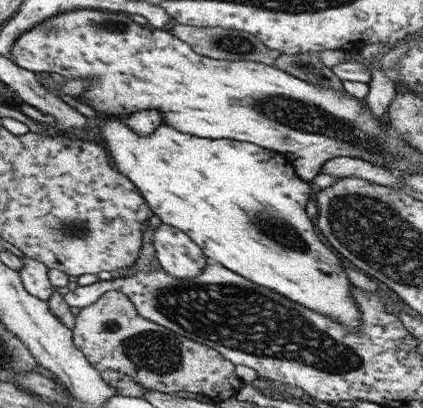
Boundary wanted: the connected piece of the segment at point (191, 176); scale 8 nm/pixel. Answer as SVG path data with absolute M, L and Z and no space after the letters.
M104 119L100 123L100 135L106 139L106 149L110 149L115 167L134 183L153 214L162 223L176 226L186 233L211 261L220 263L256 285L268 287L290 298L290 301L306 307L306 310L338 321L348 333L358 331L362 321L358 317L362 317L362 312L352 296L353 284L344 272L340 259L320 241L314 231L312 220L306 212L312 189L309 182L296 174L287 155L258 147L254 143L198 139L196 135L192 137L172 131L172 127L166 125L160 125L148 139L142 139L126 129L124 119Z

